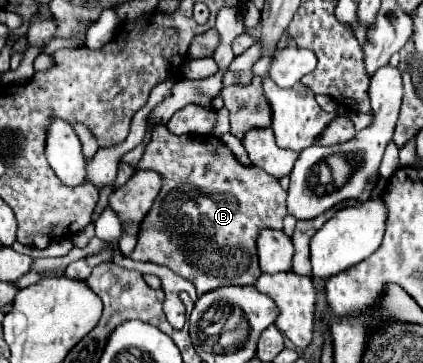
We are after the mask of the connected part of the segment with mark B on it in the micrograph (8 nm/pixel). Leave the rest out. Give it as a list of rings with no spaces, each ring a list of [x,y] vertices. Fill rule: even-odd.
[[[156,125],[152,135],[154,137],[146,145],[138,169],[158,171],[164,177],[164,185],[140,225],[138,243],[130,257],[134,261],[150,261],[172,269],[176,275],[194,283],[198,297],[226,285],[254,285],[262,273],[258,267],[256,237],[264,227],[282,229],[282,221],[286,217],[286,191],[280,187],[278,179],[270,177],[264,169],[242,165],[226,143],[214,135],[174,135],[166,125]]]

